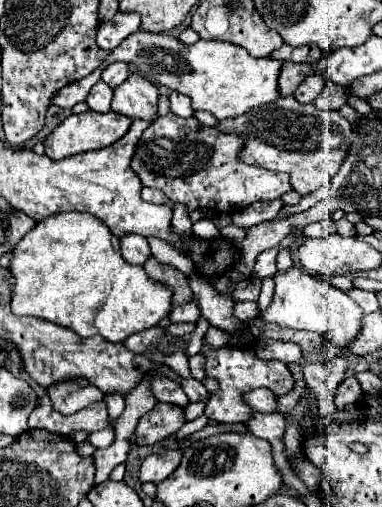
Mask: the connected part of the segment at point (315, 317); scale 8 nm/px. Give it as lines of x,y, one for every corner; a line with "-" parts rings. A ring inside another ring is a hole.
289,268
287,272
277,272
273,302
261,314
261,318
265,322
293,328
293,330
317,332
325,336
329,342
333,342
335,346
339,346
339,350
347,350
361,332
363,310
359,310
359,306
351,298
347,298
345,292
331,286
329,282
315,280
311,274
303,270

